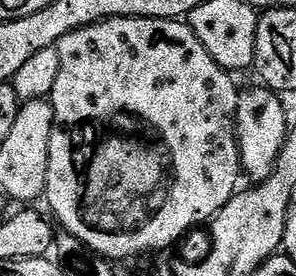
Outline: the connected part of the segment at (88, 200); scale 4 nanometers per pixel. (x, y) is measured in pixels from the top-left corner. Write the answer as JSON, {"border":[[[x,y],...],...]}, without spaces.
{"border":[[[116,16],[113,20],[101,20],[97,24],[90,24],[76,32],[65,34],[65,38],[59,40],[57,51],[61,58],[61,70],[57,70],[57,82],[53,82],[53,90],[49,97],[53,106],[53,134],[49,138],[49,174],[47,175],[45,201],[47,200],[48,206],[51,207],[52,213],[50,212],[50,215],[54,217],[57,224],[57,219],[59,219],[60,225],[58,224],[58,227],[71,236],[75,236],[84,249],[92,248],[93,251],[100,252],[101,255],[108,256],[111,260],[127,260],[130,256],[141,255],[142,252],[159,252],[162,248],[167,248],[170,244],[177,243],[190,228],[195,228],[198,224],[203,223],[203,225],[206,225],[214,220],[221,209],[235,197],[236,191],[240,187],[239,142],[235,130],[235,115],[239,109],[240,89],[238,87],[235,88],[236,77],[232,73],[226,72],[221,66],[217,66],[217,62],[213,62],[213,58],[209,58],[209,50],[205,50],[205,46],[201,46],[197,34],[193,34],[190,23],[184,22],[182,19],[158,20],[157,18],[141,18],[140,16]]]}

